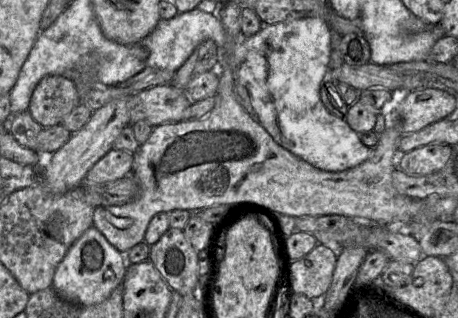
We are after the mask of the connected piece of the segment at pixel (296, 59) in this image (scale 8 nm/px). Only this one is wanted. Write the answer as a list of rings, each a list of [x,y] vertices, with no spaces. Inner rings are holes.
[[[318,17],[263,25],[259,32],[250,37],[240,32],[234,45],[237,80],[248,89],[256,119],[274,141],[320,170],[342,172],[366,161],[373,149],[365,146],[345,119],[332,114],[321,100],[320,88],[329,76],[330,55],[331,28]]]

